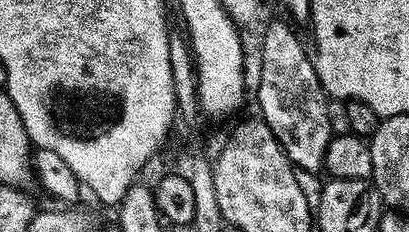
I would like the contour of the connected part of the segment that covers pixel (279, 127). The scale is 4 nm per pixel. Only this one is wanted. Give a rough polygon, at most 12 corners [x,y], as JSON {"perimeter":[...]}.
{"perimeter":[[287,20],[260,41],[259,116],[297,170],[334,136],[309,50]]}

